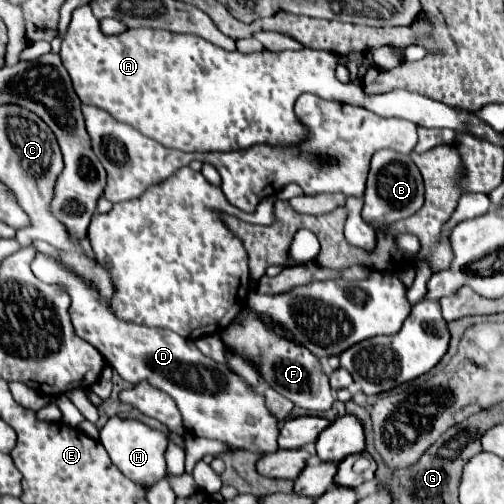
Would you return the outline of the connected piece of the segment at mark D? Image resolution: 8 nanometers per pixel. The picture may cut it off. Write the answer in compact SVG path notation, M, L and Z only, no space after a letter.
M38 253L32 261L32 273L44 281L44 283L50 283L50 285L56 285L60 289L64 289L72 303L70 303L70 319L72 319L72 325L78 333L78 337L82 337L84 341L88 341L94 349L98 349L98 353L104 357L104 361L124 379L128 381L130 385L138 385L142 381L150 383L154 389L160 389L164 391L166 395L170 395L178 407L178 411L182 413L182 421L184 421L184 427L196 435L196 437L206 437L206 439L218 439L218 441L224 441L228 443L230 447L234 449L248 449L248 451L256 451L256 453L270 453L268 457L262 457L258 461L258 473L266 475L266 477L284 477L284 479L296 479L302 469L306 467L308 459L312 457L310 451L274 451L274 443L276 443L276 433L278 433L278 421L270 415L270 411L266 409L266 403L264 403L264 397L260 393L254 393L236 373L228 371L226 365L220 365L216 361L212 361L210 357L202 355L198 351L198 347L172 333L172 331L166 331L166 329L152 329L152 327L144 327L144 325L134 325L130 321L122 321L112 309L110 309L110 303L104 301L102 297L98 297L98 293L88 287L76 273L68 271L66 267L62 267L58 263L58 259L50 257L50 255L44 255L44 253Z

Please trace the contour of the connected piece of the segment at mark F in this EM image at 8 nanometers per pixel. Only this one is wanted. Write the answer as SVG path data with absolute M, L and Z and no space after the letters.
M244 309L240 319L234 319L222 333L222 341L230 345L236 353L242 353L246 361L254 361L258 365L258 371L264 377L264 383L270 385L274 391L290 399L294 405L304 407L308 411L328 411L334 403L334 393L328 383L328 375L322 371L320 361L304 347L294 341L288 341L284 337L278 337L266 325L260 321L258 315L252 313L252 309Z

